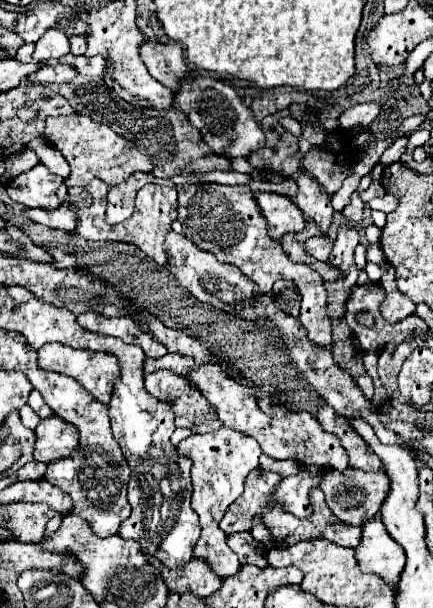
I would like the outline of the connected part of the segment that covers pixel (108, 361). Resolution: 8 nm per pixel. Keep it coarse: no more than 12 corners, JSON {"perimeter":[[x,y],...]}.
{"perimeter":[[48,343],[38,365],[108,405],[120,365],[110,353]]}

